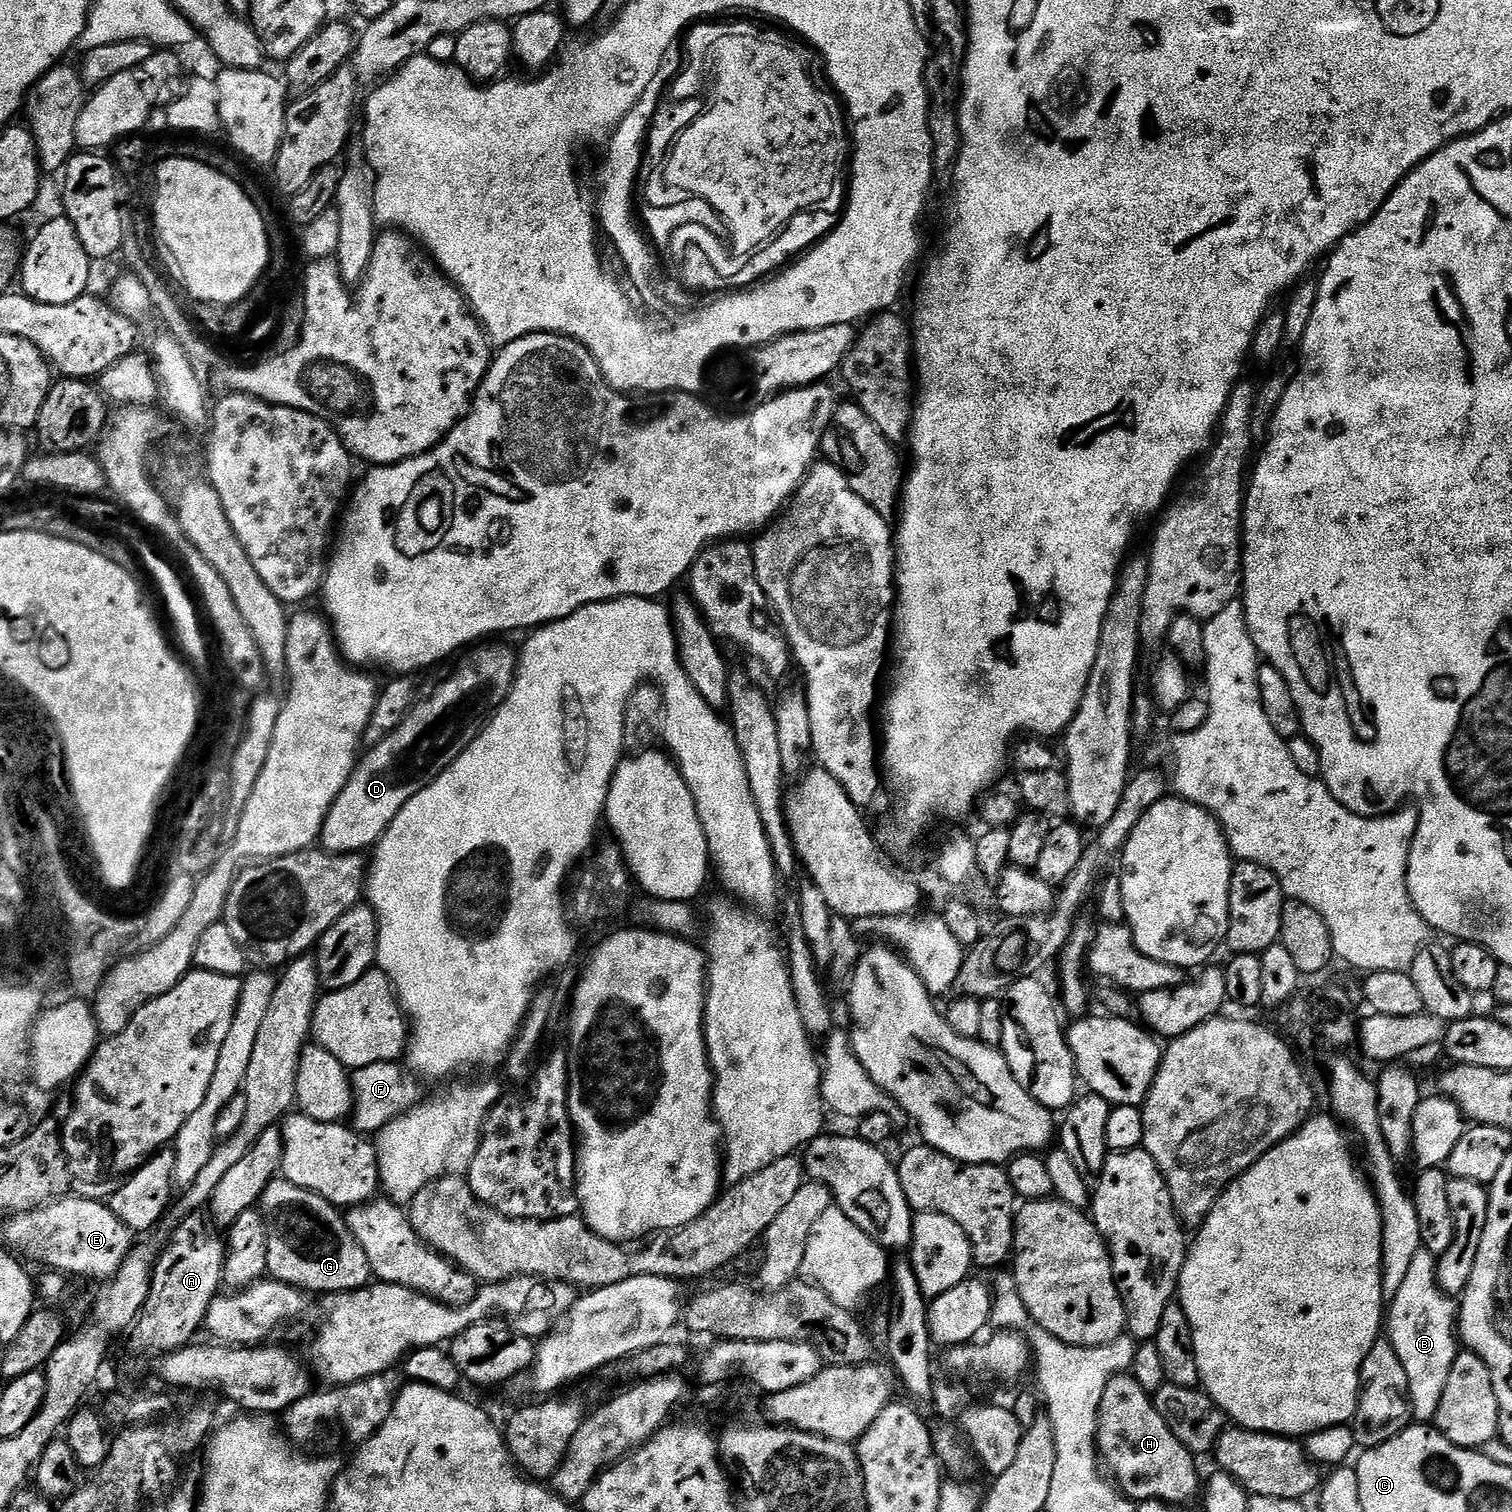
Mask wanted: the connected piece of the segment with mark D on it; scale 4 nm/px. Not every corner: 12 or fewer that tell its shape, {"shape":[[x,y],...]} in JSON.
{"shape":[[469,651],[359,757],[323,851],[375,849],[510,694],[517,653]]}

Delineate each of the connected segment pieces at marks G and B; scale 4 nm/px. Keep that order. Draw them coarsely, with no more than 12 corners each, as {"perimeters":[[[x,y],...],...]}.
{"perimeters":[[[271,1180],[258,1208],[292,1251],[271,1279],[308,1294],[373,1279],[336,1205]],[[1423,1246],[1386,1308],[1386,1339],[1432,1422],[1458,1351],[1458,1304]]]}

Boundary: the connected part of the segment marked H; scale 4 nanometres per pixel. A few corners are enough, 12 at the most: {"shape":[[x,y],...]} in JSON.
{"shape":[[1130,1374],[1106,1382],[1098,1455],[1133,1502],[1183,1506],[1197,1457]]}

